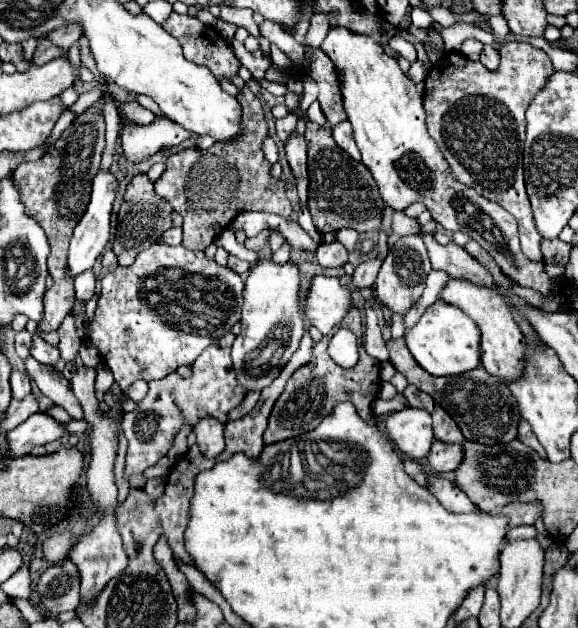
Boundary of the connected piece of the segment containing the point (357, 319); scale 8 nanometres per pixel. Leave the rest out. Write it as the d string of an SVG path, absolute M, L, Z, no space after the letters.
M351 309L347 319L343 319L343 323L339 327L345 327L345 329L351 329L355 335L357 335L357 341L359 345L363 343L363 321L361 321L361 315L357 309Z

